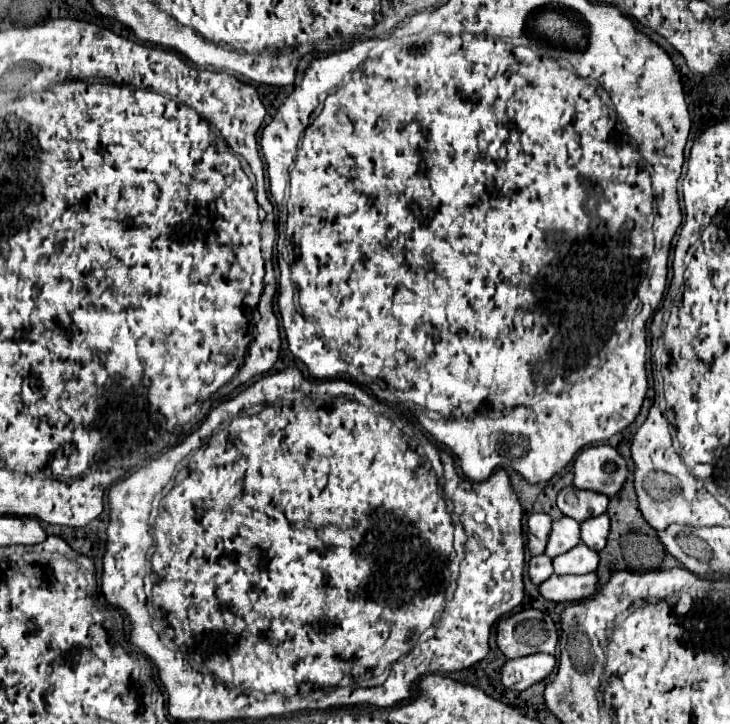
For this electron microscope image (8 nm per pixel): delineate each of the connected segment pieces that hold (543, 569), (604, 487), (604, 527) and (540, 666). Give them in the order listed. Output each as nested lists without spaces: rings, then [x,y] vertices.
[[[545,554],[533,556],[529,562],[529,574],[531,574],[531,580],[535,584],[545,582],[549,576],[553,576],[553,560]]]
[[[611,446],[585,448],[573,464],[573,486],[583,490],[601,492],[609,498],[617,496],[627,482],[627,460]]]
[[[607,514],[595,516],[593,520],[585,520],[581,524],[581,542],[591,550],[601,552],[607,546],[607,538],[611,532],[611,520]]]
[[[533,654],[517,660],[507,660],[503,666],[503,684],[513,690],[527,690],[533,684],[545,680],[557,666],[557,658],[551,654]]]

